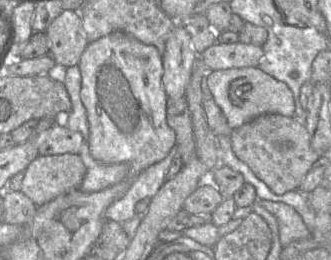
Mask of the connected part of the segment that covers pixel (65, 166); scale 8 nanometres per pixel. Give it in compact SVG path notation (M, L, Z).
M79 154L39 155L25 169L21 191L41 206L80 188L86 172Z

